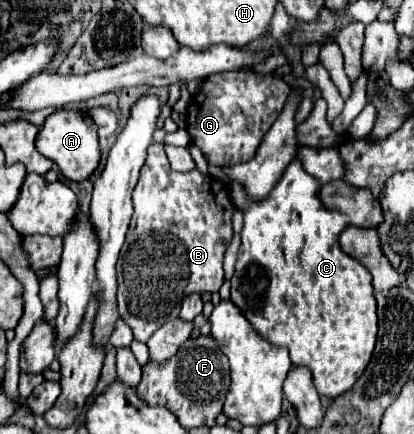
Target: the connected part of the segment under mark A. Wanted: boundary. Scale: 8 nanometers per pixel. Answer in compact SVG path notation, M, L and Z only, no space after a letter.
M55 111L51 113L39 135L37 135L37 151L51 159L59 171L71 179L71 181L83 181L87 179L99 165L99 141L97 141L97 127L93 123L93 119L87 113L79 113L79 111Z

